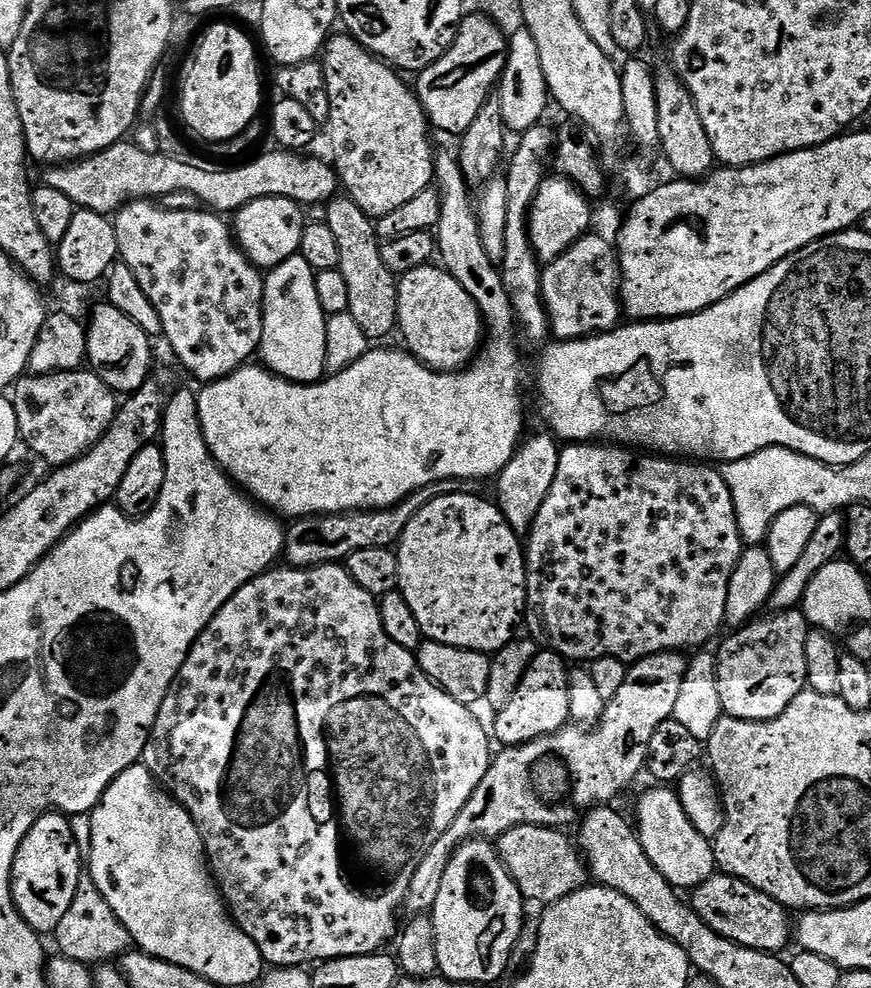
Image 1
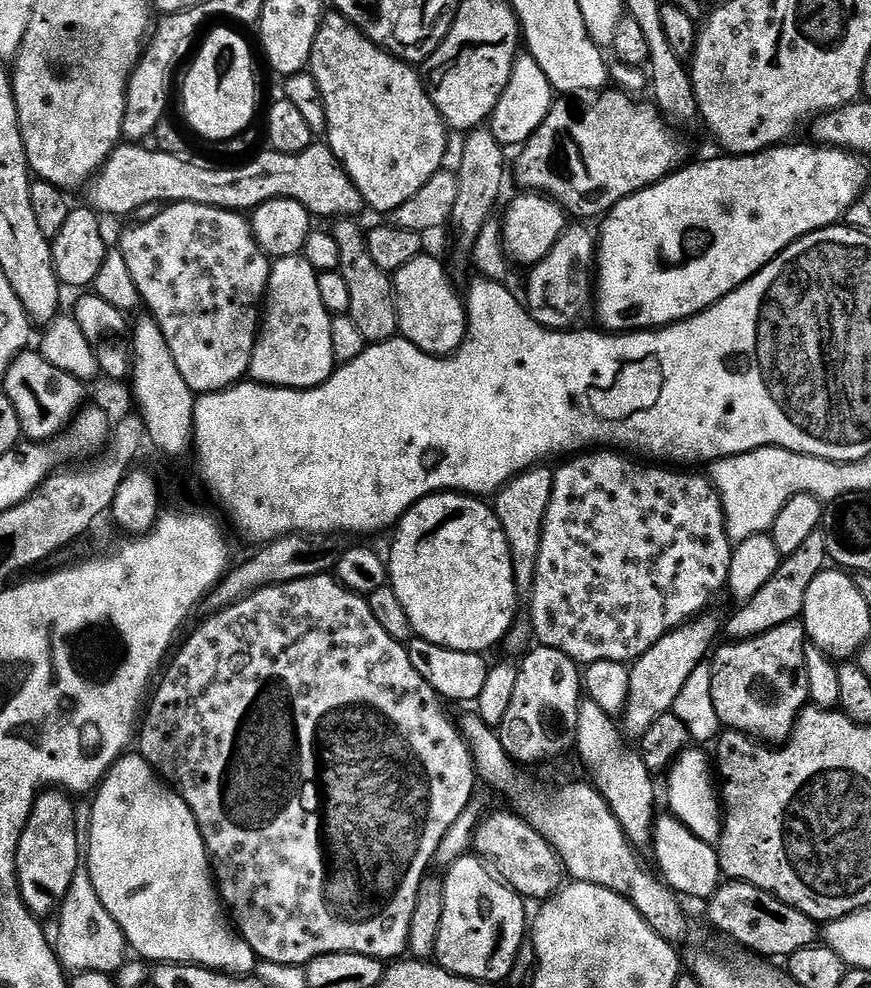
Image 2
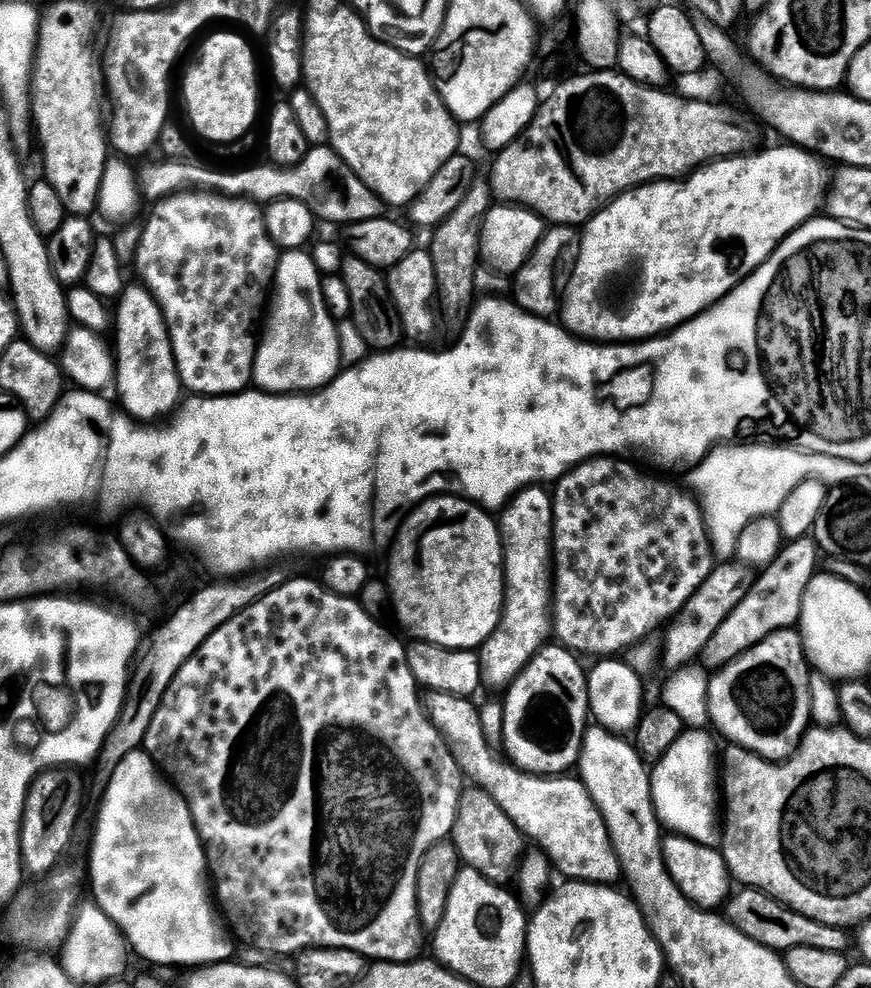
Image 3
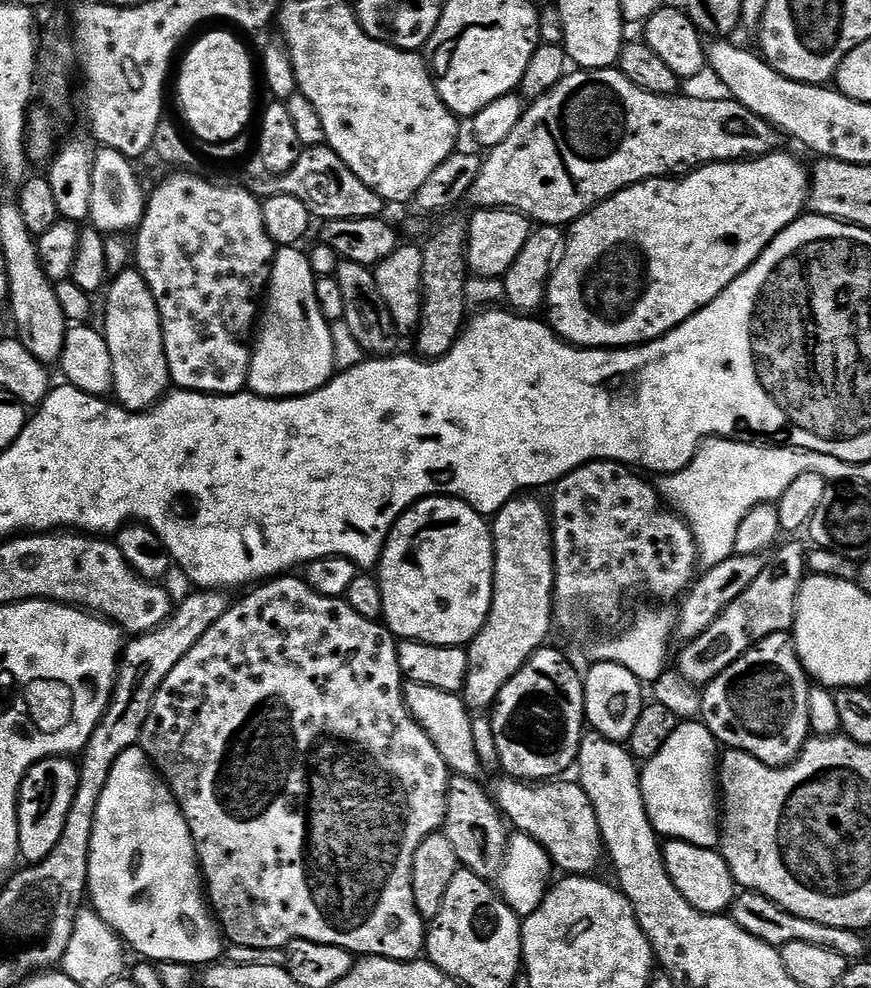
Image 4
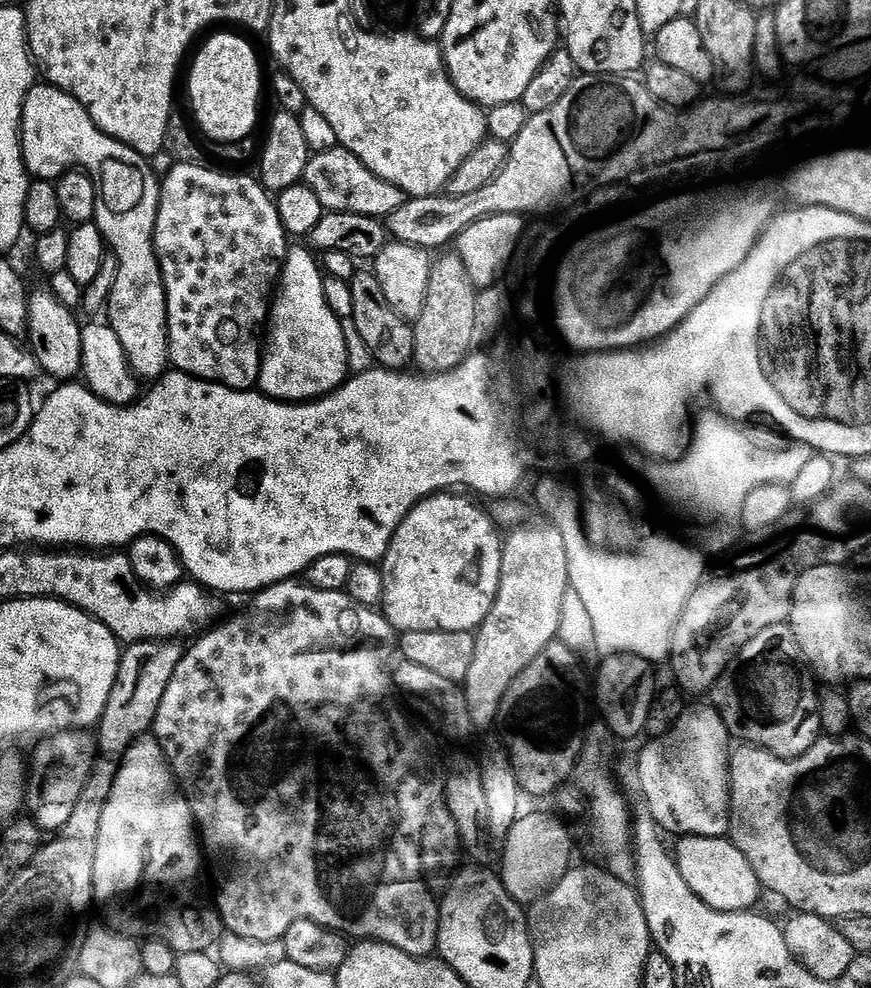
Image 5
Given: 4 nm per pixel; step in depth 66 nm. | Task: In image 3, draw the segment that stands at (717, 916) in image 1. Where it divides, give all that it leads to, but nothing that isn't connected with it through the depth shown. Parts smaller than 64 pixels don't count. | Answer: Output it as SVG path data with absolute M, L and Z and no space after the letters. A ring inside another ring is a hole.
M747 886L733 891L723 905L722 912L729 924L736 927L739 932L746 934L772 952L786 954L798 946L814 946L814 950L834 950L844 952L847 949L848 934L845 929L826 926L822 922L814 922L814 918L806 918L798 914L793 908L787 908L774 897L759 892L757 888Z

